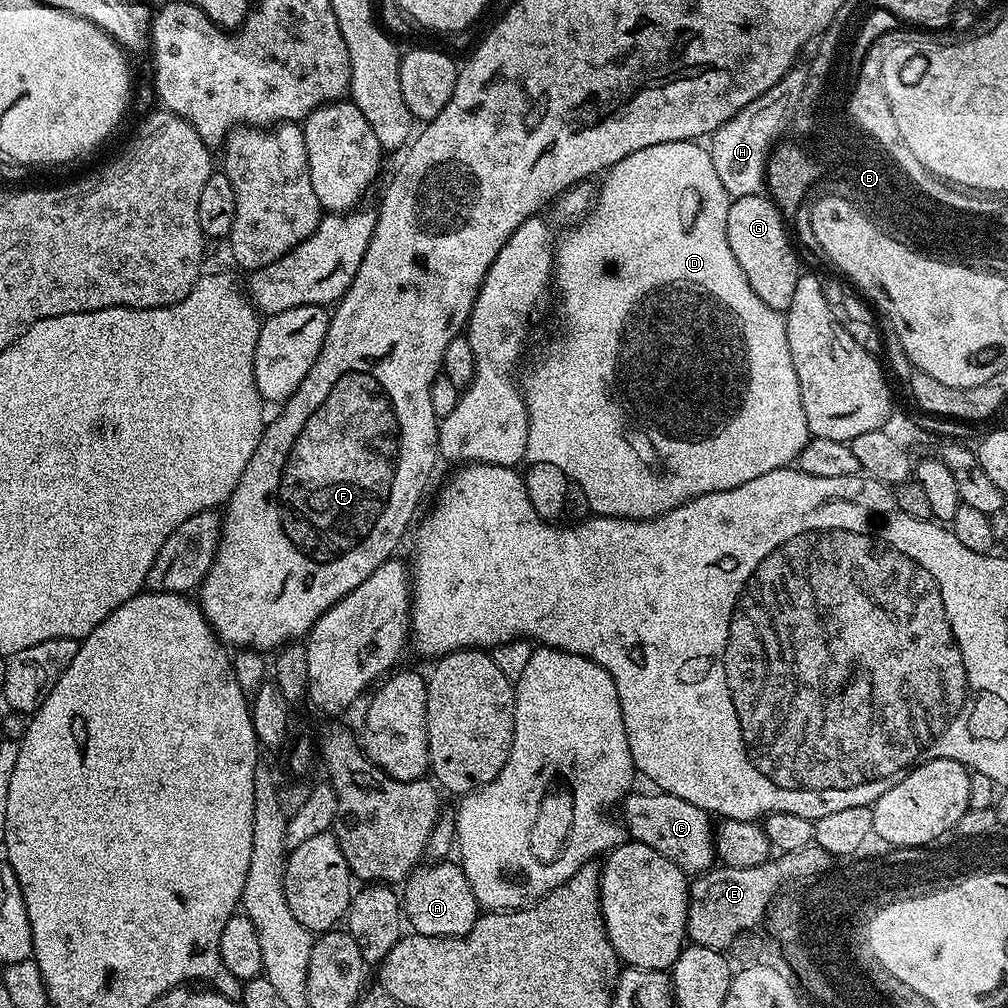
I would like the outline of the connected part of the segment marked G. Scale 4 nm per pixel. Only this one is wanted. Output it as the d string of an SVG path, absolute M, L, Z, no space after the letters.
M767 195L737 196L729 203L726 238L730 242L730 250L734 250L734 258L738 258L738 266L742 266L746 282L750 282L750 290L754 290L754 294L758 294L766 306L781 314L787 313L794 299L794 286L798 286L798 278L802 275L800 260L792 249L788 234L790 228L786 217Z

